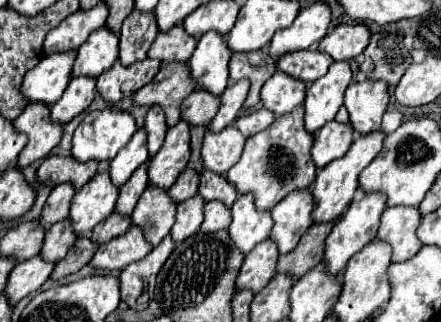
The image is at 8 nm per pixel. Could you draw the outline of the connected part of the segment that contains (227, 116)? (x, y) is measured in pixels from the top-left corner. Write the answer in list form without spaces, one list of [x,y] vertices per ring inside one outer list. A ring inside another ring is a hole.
[[[241,79],[233,85],[229,85],[223,95],[221,95],[221,105],[219,105],[219,111],[215,115],[215,119],[209,123],[207,131],[223,131],[227,125],[231,125],[237,117],[237,113],[241,111],[243,107],[243,101],[247,97],[247,91],[249,91],[249,81],[247,79]]]

